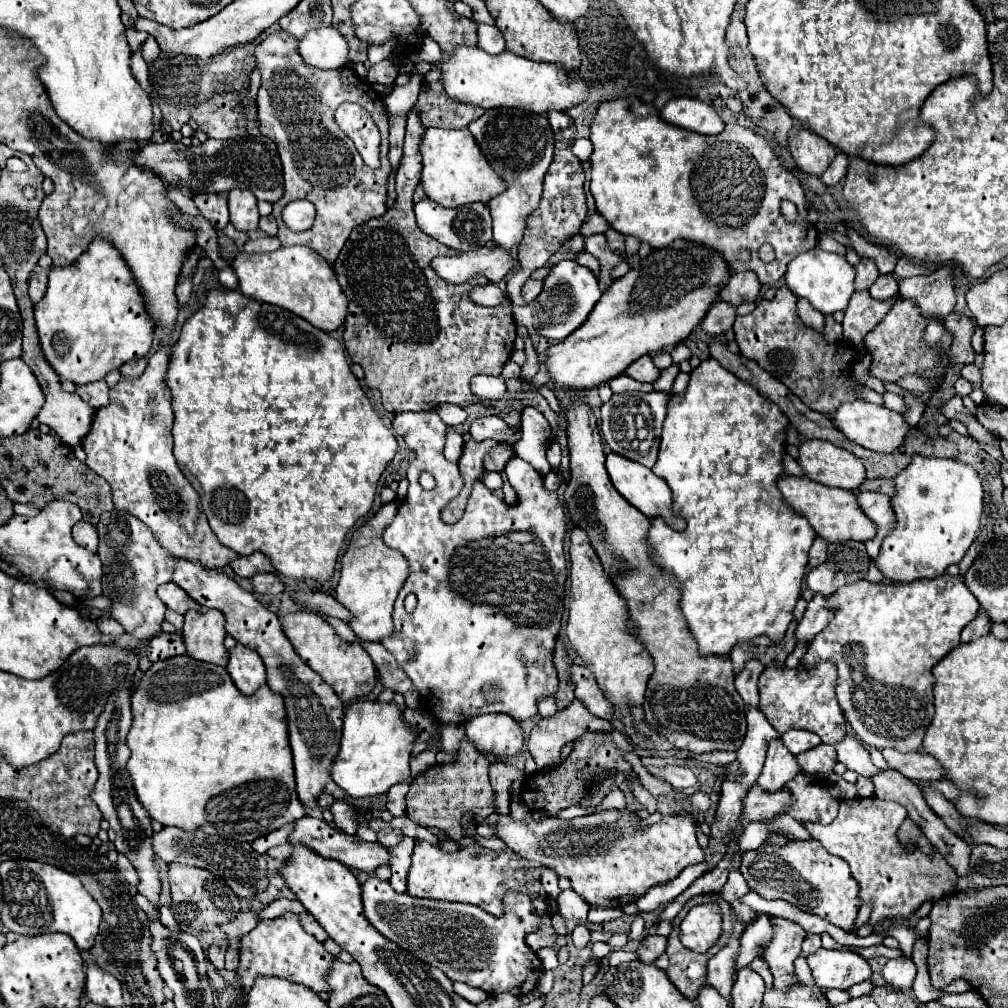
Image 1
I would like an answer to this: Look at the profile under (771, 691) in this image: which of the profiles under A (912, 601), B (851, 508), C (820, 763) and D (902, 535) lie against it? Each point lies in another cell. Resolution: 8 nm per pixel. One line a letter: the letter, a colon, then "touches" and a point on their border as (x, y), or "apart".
A: touches (836, 682)
B: apart
C: touches (827, 743)
D: apart

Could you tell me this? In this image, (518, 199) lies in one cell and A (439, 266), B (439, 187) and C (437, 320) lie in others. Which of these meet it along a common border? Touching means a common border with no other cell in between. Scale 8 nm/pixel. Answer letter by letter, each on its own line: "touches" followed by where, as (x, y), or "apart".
A: touches (502, 248)
B: touches (489, 164)
C: apart

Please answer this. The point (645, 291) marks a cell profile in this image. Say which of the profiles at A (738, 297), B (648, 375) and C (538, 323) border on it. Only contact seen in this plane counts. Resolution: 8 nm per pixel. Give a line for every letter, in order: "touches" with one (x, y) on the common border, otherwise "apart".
A: touches (723, 286)
B: touches (634, 361)
C: touches (583, 321)

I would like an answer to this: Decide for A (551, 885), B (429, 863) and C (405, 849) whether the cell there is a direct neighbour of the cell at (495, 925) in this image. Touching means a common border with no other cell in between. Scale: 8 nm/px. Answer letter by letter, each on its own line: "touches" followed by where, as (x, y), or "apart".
A: apart
B: touches (486, 910)
C: touches (394, 888)

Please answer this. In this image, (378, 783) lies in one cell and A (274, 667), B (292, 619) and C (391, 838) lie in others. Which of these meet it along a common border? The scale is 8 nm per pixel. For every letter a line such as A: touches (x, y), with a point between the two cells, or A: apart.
A: touches (337, 755)
B: touches (355, 699)
C: apart

